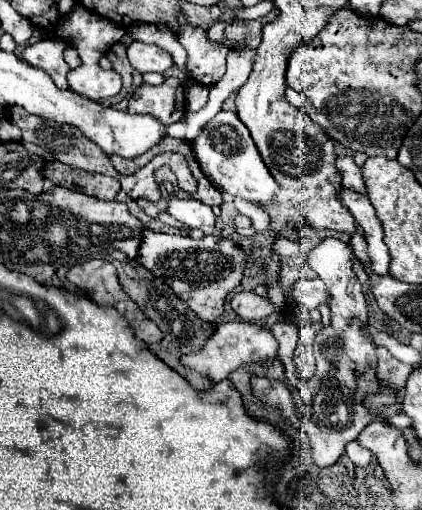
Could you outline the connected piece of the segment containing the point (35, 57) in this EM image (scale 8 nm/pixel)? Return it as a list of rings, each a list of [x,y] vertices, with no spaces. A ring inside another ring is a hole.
[[[50,35],[50,37],[26,47],[22,53],[22,59],[26,63],[46,71],[58,89],[68,89],[66,75],[68,75],[70,67],[64,61],[64,51],[68,49],[68,45],[70,45],[68,41],[64,41],[56,35]]]

